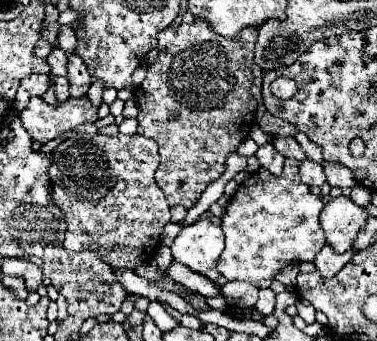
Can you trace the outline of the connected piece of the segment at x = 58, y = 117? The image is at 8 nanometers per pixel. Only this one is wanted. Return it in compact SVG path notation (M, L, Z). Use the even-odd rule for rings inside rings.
M35 96L27 108L19 112L19 118L35 142L49 142L79 124L97 122L97 108L91 106L87 96L69 98L57 106L49 106Z

